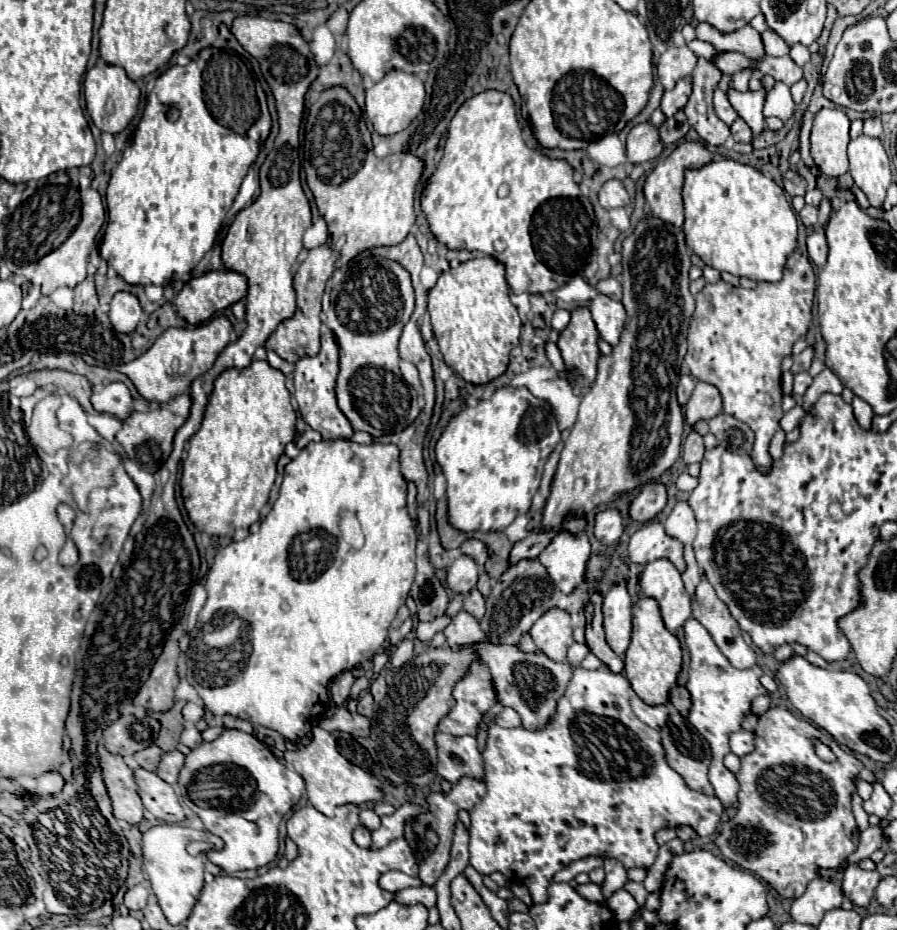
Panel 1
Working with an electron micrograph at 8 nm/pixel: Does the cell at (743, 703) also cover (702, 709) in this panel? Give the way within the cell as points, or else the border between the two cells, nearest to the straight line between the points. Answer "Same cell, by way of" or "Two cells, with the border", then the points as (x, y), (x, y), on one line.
Same cell, by way of (719, 713)

